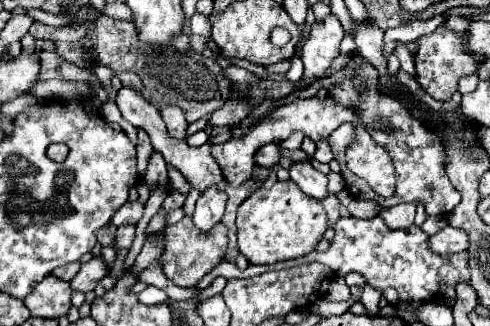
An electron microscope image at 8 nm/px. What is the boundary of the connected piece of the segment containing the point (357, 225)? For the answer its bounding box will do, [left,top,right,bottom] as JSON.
[194,216,468,304]

